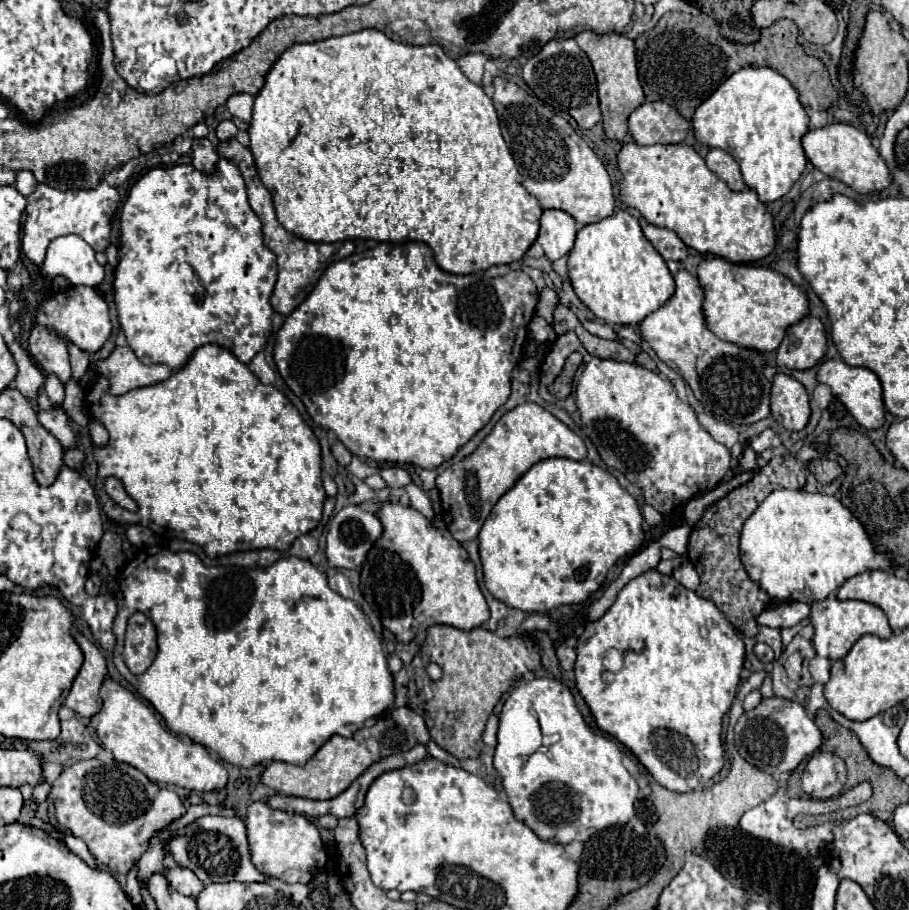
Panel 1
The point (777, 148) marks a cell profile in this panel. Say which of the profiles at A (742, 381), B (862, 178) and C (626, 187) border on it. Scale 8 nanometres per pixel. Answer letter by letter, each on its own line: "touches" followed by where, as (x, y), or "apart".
A: apart
B: touches (801, 146)
C: touches (757, 195)

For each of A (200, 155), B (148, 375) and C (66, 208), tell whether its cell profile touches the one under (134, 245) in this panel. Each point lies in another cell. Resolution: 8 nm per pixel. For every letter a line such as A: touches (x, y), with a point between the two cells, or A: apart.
A: touches (205, 171)
B: touches (146, 363)
C: touches (120, 205)

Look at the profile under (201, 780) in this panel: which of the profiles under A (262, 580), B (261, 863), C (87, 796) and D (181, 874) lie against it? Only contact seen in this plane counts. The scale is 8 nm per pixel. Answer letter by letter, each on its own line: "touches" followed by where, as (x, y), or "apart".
A: touches (196, 742)
B: apart
C: touches (131, 765)
D: apart

